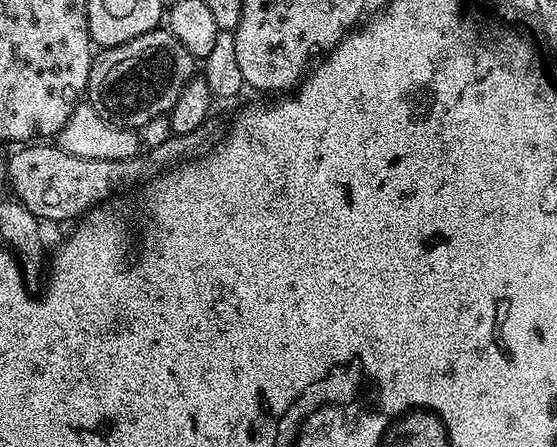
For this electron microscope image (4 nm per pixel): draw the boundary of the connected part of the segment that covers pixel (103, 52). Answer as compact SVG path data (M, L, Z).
M159 27L130 42L122 42L113 48L100 48L92 57L86 100L94 106L94 110L98 110L102 119L109 120L117 126L140 130L143 129L143 124L148 124L159 116L160 119L167 117L174 102L178 102L182 90L193 80L197 72L197 57L192 56L190 50L186 50L186 46L182 46L182 42L178 42L178 38L174 38L172 32Z

